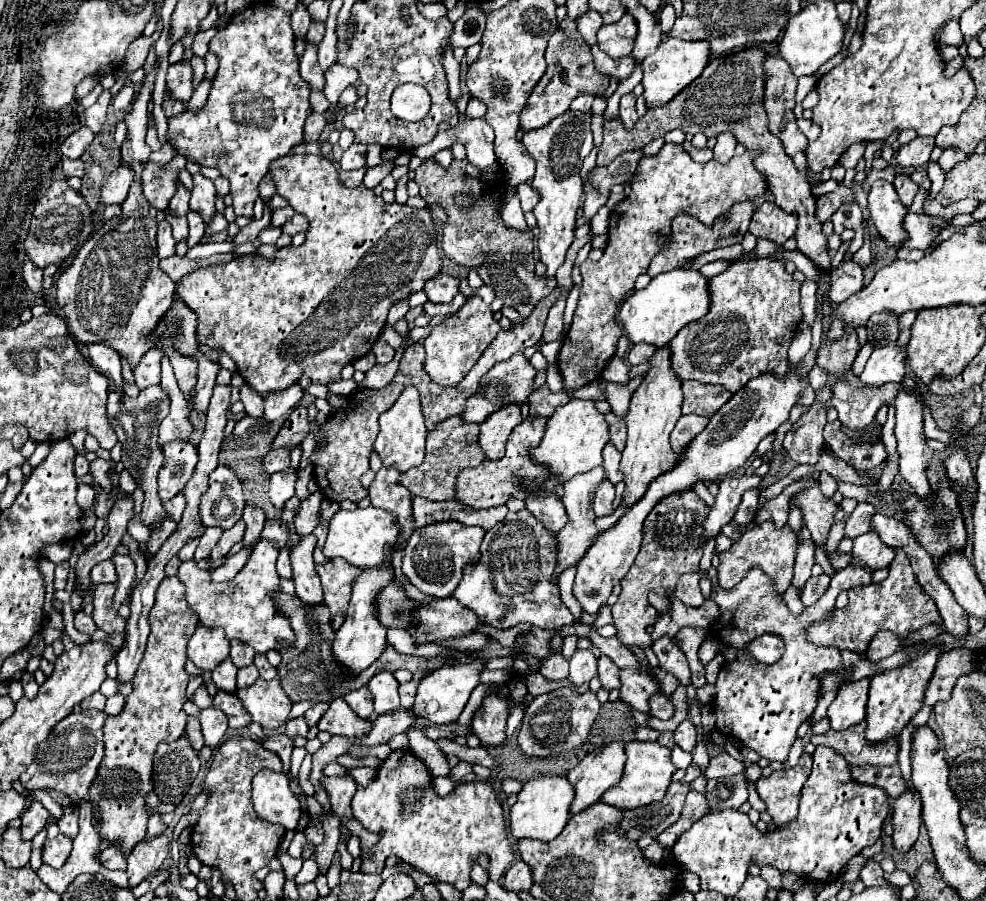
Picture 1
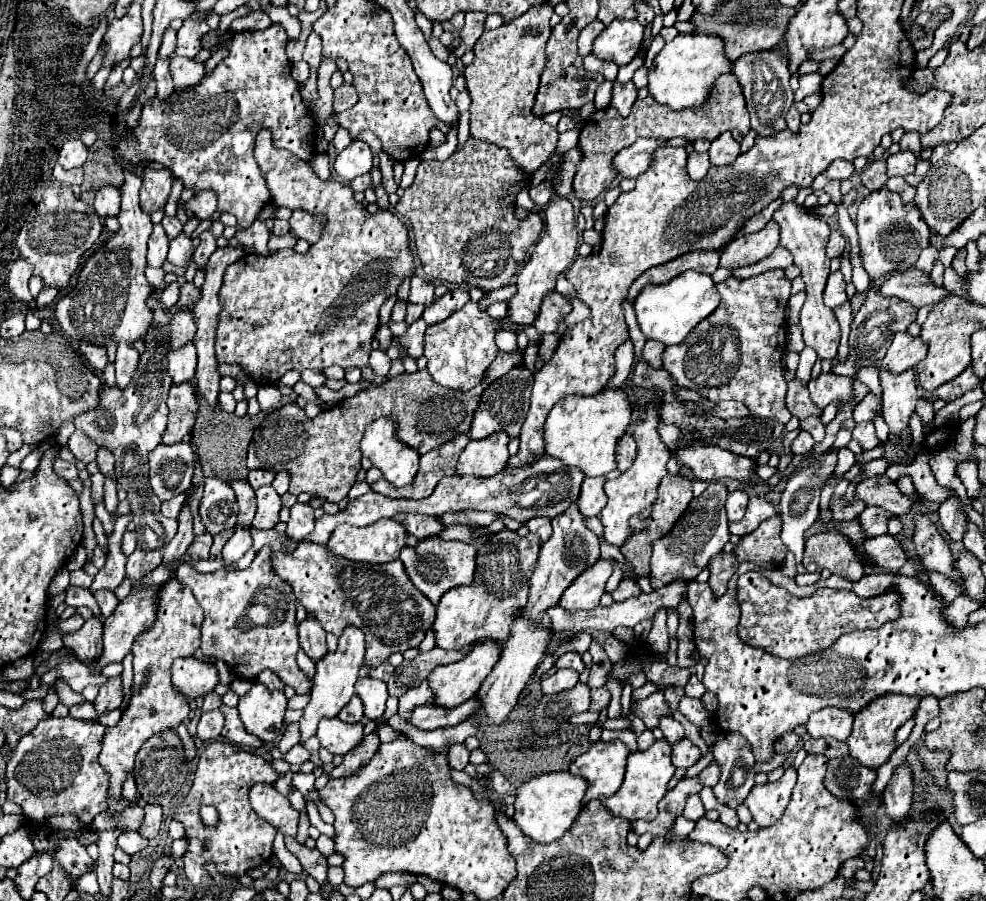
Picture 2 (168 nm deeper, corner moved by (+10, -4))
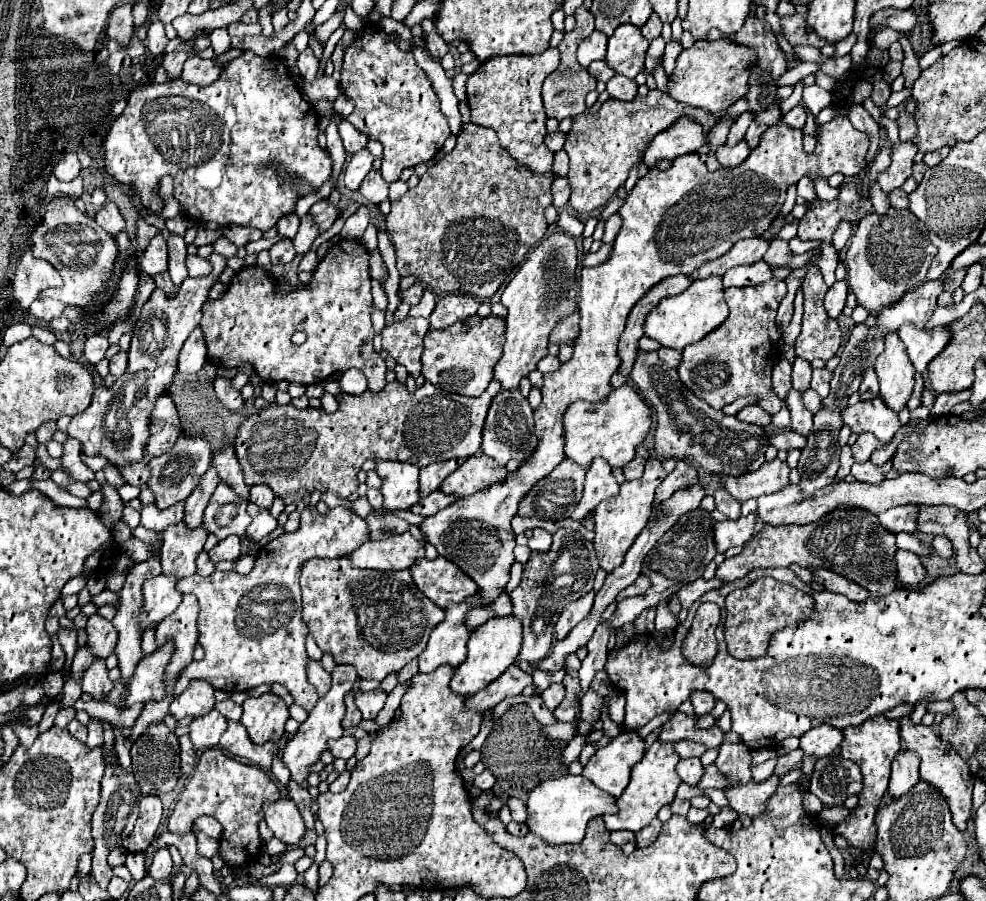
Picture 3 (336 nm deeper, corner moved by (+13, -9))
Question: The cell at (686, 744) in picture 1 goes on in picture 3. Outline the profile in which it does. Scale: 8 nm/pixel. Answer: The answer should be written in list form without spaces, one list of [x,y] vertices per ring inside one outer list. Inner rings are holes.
[[[691,757],[691,759],[681,759],[679,765],[677,765],[677,773],[681,777],[683,783],[695,787],[699,781],[701,781],[701,775],[703,775],[703,765],[697,757]]]

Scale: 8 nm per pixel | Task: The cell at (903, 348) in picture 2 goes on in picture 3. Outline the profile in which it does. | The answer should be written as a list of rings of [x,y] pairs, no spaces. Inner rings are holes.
[[[905,325],[899,331],[901,341],[905,343],[907,355],[913,363],[913,367],[923,373],[931,359],[935,359],[941,349],[945,349],[951,341],[949,325],[937,325],[933,329],[919,329],[913,325]]]

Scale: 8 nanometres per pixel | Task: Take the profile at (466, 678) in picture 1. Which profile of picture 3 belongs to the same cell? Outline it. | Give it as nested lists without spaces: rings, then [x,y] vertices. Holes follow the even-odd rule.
[[[515,615],[489,619],[485,625],[477,627],[473,631],[467,647],[469,647],[467,659],[455,669],[455,675],[451,679],[451,689],[463,697],[471,697],[477,691],[481,691],[483,687],[487,687],[509,665],[513,665],[517,661],[517,655],[521,651],[521,621]]]

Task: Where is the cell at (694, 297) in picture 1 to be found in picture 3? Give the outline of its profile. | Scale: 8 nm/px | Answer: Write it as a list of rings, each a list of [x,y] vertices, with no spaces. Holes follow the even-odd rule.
[[[711,275],[707,279],[693,281],[687,291],[675,297],[665,297],[645,319],[645,335],[659,341],[665,347],[683,351],[687,345],[701,341],[705,335],[715,331],[729,315],[729,307],[723,297],[723,279]]]

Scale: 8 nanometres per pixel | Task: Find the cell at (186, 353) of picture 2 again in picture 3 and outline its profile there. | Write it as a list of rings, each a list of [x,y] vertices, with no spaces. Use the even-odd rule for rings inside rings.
[[[195,329],[179,353],[179,371],[197,373],[205,365],[205,359],[207,359],[205,337],[203,337],[201,329]]]

